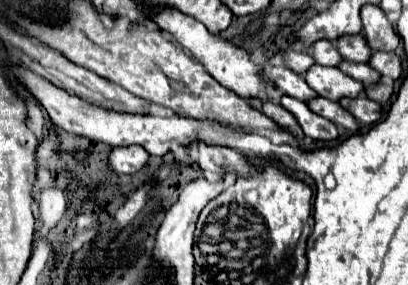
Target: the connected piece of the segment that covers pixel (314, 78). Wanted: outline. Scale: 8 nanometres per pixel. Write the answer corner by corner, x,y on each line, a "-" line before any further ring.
313,65
303,77
317,95
327,97
331,101
339,101
341,97
357,97
365,89
365,85
359,85
355,79
341,73
337,67

